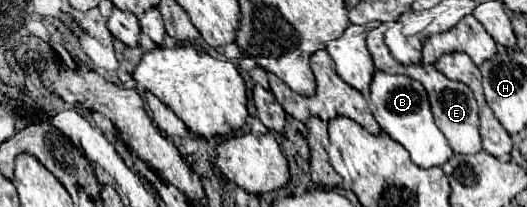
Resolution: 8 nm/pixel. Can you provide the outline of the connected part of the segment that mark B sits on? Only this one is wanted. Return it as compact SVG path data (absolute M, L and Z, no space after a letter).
M375 72L371 82L371 104L377 110L377 122L385 134L389 134L393 140L397 140L409 154L411 160L419 168L433 168L443 166L451 156L453 150L443 136L443 132L435 126L429 100L425 94L425 88L401 74L387 74L387 72Z

